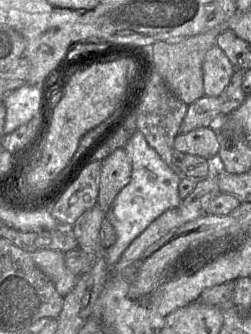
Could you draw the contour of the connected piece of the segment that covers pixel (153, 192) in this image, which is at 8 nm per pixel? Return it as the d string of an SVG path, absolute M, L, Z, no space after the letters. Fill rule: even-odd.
M140 130L134 132L124 149L131 161L132 173L129 183L121 189L106 211L106 218L117 235L116 242L106 249L109 268L118 262L125 249L152 221L166 210L177 207L182 201L178 193L181 176L163 161Z

